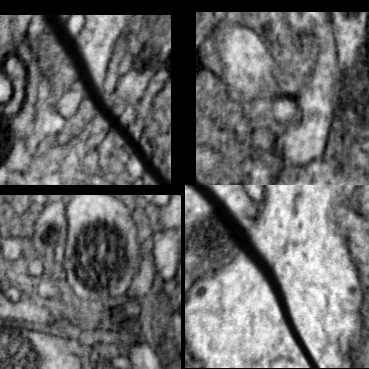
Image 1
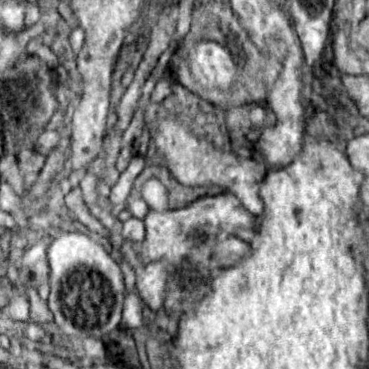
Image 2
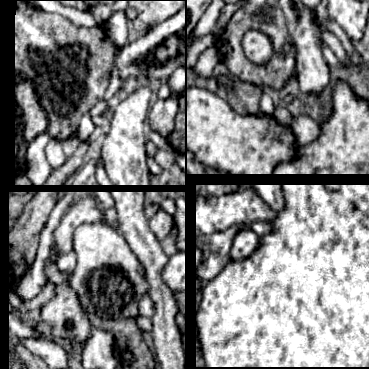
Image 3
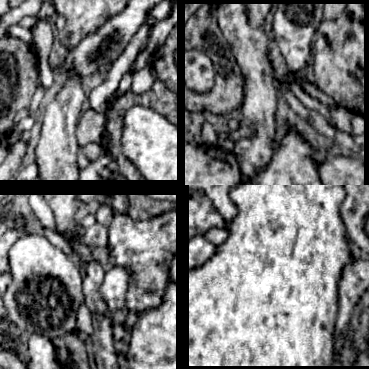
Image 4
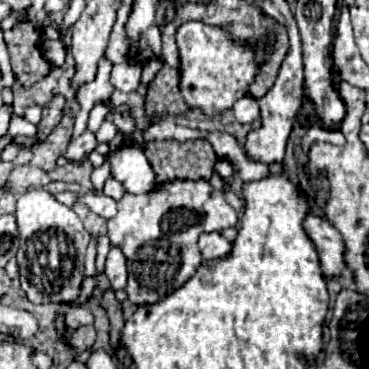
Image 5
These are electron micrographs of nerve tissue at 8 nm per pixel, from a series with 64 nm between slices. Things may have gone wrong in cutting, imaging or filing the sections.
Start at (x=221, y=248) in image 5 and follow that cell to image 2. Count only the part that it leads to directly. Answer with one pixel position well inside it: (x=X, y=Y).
(x=232, y=250)

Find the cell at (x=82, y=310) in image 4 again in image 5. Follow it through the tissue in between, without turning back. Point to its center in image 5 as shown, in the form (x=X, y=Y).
(x=104, y=245)

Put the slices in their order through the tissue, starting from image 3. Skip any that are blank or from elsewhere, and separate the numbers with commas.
3, 4, 2, 1, 5

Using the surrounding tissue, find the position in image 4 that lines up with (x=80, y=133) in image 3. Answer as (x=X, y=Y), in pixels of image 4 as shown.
(x=10, y=141)

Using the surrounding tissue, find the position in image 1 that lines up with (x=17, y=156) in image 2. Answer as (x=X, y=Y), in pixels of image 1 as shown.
(x=35, y=115)

